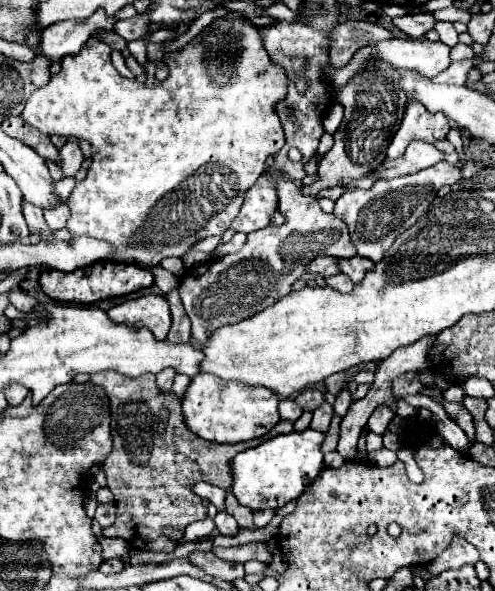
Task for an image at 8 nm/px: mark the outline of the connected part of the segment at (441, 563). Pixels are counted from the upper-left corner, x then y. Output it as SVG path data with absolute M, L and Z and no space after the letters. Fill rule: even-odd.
M455 537L451 541L451 547L447 547L433 563L429 563L427 569L429 569L431 575L437 575L437 573L441 573L445 569L457 569L457 567L461 567L465 563L473 565L473 563L477 563L477 559L479 559L477 549L471 543L467 543L465 539Z

